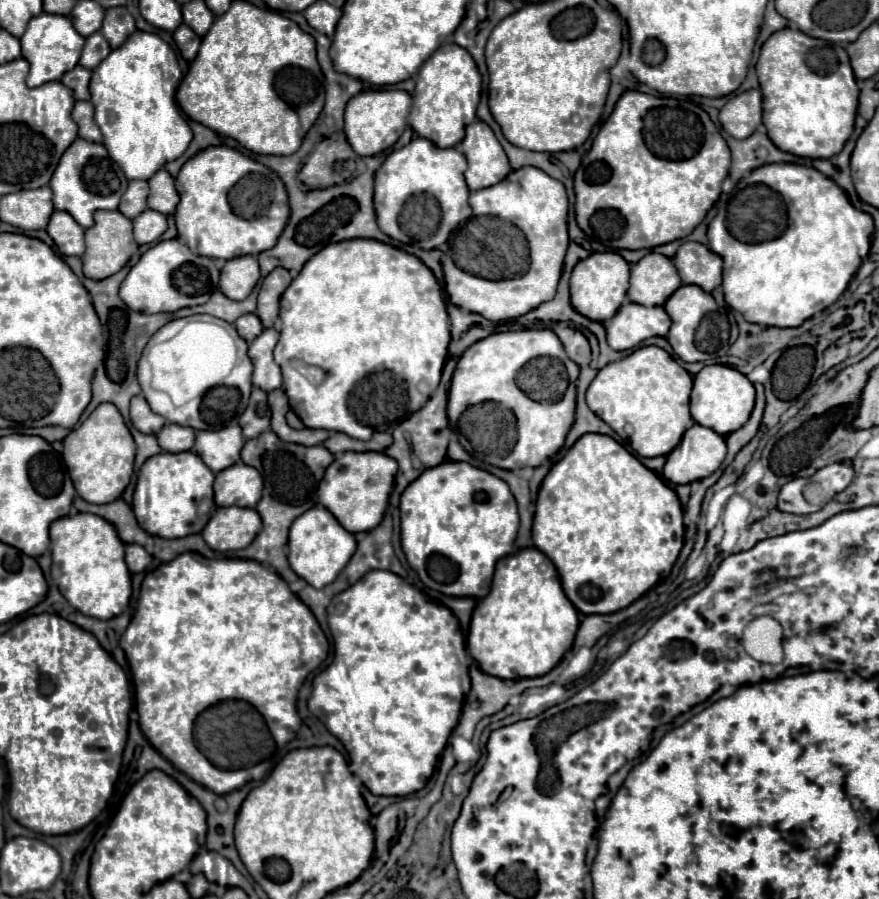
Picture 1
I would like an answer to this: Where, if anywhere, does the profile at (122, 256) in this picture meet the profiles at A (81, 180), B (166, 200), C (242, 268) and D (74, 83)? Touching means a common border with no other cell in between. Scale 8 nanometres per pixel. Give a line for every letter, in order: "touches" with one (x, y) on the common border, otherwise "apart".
A: touches (95, 212)
B: apart
C: apart
D: apart

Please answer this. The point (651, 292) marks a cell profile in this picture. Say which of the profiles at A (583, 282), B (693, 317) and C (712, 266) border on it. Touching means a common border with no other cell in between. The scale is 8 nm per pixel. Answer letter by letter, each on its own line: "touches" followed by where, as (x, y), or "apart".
A: touches (628, 286)
B: touches (671, 294)
C: touches (677, 272)

